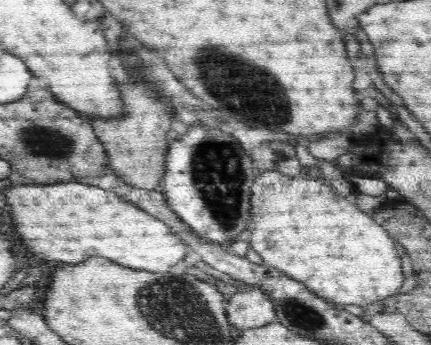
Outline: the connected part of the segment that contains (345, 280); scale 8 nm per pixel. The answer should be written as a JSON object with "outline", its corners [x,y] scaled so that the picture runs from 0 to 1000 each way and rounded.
{"outline":[[[610,496],[587,530],[592,536],[585,536],[587,559],[582,559],[582,571],[587,577],[582,577],[580,623],[585,623],[585,638],[592,646],[592,664],[587,664],[587,681],[582,681],[582,719],[606,742],[615,768],[657,786],[657,794],[666,791],[673,806],[689,809],[691,817],[703,820],[726,852],[761,870],[784,890],[833,884],[847,893],[856,878],[889,872],[898,861],[926,852],[926,841],[940,820],[940,797],[935,797],[930,748],[921,739],[912,693],[882,649],[870,646],[865,629],[833,609],[833,597],[817,574],[773,557],[773,548],[735,504],[715,507],[705,501],[689,516],[680,516],[645,496]]]}

